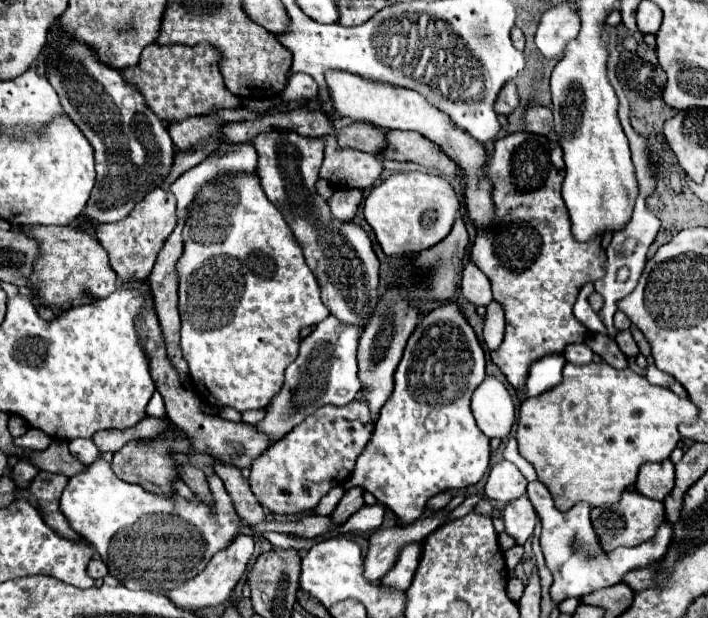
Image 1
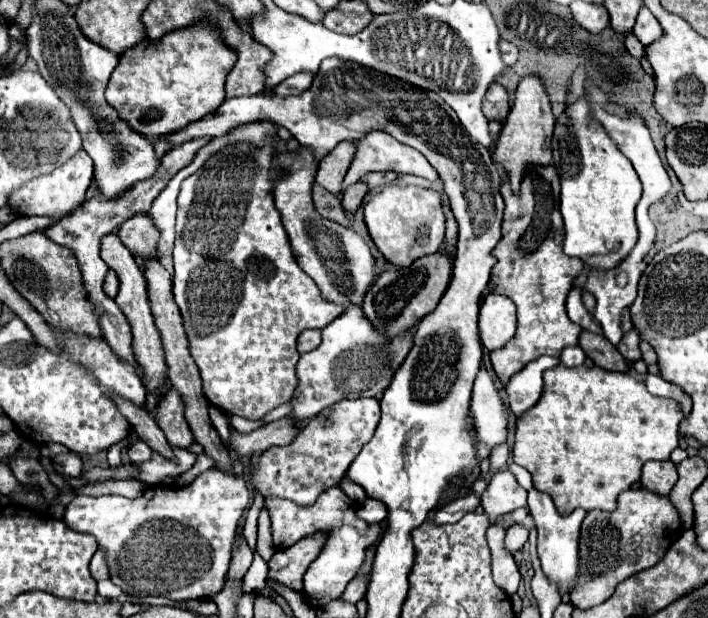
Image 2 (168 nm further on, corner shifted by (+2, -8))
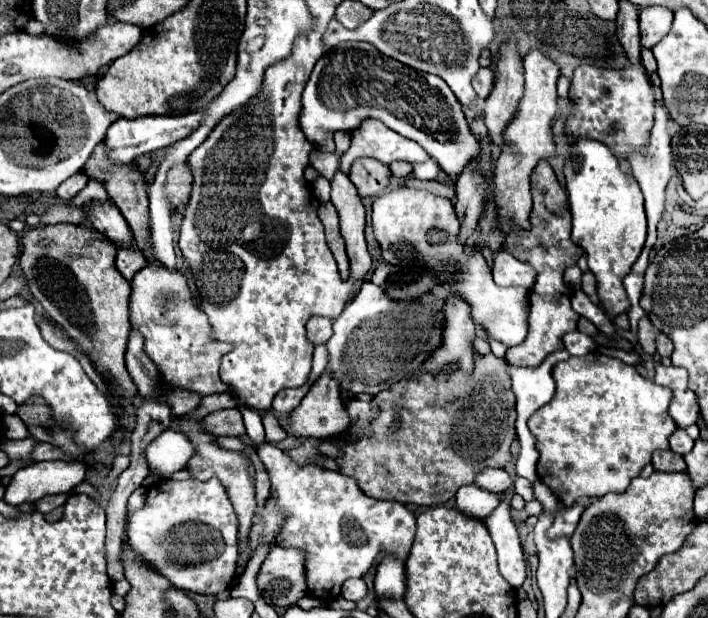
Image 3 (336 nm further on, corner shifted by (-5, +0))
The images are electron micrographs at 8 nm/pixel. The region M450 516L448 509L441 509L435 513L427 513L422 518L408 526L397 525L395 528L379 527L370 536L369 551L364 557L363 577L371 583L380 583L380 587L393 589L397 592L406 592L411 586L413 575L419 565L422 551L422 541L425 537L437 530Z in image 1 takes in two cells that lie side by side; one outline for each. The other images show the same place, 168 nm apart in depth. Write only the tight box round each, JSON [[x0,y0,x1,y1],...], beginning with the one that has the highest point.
[[363,509,450,583],[380,542,422,592]]

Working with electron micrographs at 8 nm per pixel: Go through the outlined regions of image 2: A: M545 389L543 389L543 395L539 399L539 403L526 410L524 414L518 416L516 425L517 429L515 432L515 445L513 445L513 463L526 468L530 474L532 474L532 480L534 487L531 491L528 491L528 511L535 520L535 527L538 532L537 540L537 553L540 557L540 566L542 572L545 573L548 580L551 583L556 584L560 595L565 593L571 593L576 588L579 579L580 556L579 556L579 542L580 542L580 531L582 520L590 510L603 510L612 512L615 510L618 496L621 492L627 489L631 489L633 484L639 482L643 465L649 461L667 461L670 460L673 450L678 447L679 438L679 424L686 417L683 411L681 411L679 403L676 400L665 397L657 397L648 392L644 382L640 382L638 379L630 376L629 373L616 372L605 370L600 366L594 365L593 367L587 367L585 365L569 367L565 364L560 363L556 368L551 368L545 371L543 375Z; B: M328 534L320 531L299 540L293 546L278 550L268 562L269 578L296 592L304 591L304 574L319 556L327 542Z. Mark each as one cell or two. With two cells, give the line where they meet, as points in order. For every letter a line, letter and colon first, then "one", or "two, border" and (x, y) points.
A: two, border (534, 487), (551, 498), (561, 515), (577, 507), (587, 512)
B: one

